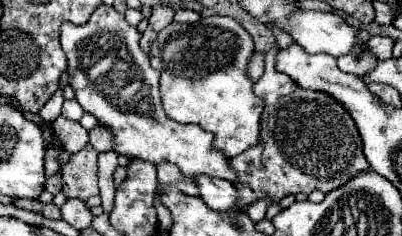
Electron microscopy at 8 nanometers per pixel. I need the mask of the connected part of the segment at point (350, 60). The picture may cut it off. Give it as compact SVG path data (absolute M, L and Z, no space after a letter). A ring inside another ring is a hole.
M357 31L357 41L353 51L349 51L347 55L339 57L339 69L345 73L353 73L359 77L365 77L367 73L371 73L377 65L377 57L371 53L369 49L369 33L367 31ZM363 45L363 47L361 47Z

